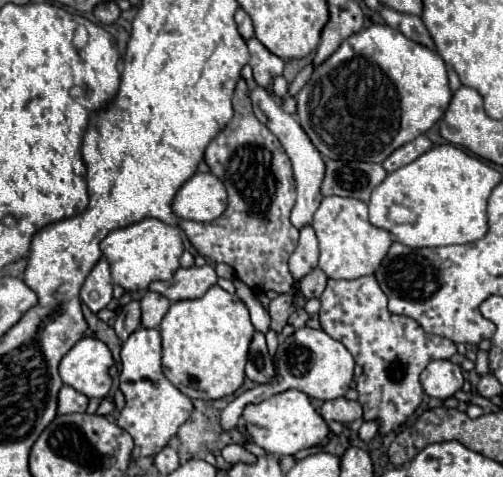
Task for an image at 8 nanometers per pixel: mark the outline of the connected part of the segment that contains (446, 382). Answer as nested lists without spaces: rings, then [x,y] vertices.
[[[432,361],[420,375],[420,383],[424,391],[430,397],[436,399],[448,399],[458,389],[462,389],[464,377],[460,365],[454,365],[450,361]]]

